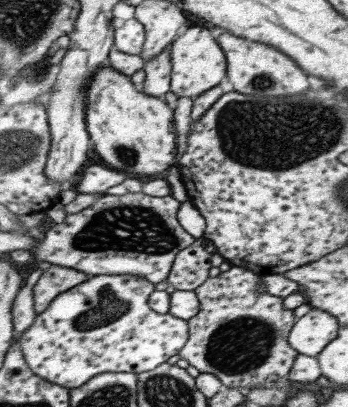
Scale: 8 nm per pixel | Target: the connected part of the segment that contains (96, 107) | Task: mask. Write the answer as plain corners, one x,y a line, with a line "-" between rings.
101,66
95,70
91,80
85,89
85,130
88,138
93,141
91,146
94,154
99,155
99,160
107,164
109,169
117,170
126,176
161,179
161,174
168,168
176,165
175,160
175,127
172,109
165,101
158,97
137,92
129,80
119,72
115,72
109,66

